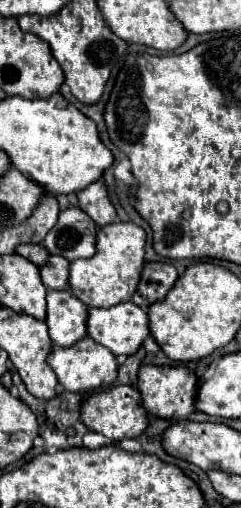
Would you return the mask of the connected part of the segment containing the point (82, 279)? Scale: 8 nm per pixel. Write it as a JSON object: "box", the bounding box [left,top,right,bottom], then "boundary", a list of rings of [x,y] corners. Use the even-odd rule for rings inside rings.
{"box":[69,223,145,307],"boundary":[[[109,223],[105,227],[97,227],[97,253],[91,259],[71,261],[69,263],[69,289],[71,293],[83,301],[87,307],[111,307],[133,297],[133,289],[137,289],[137,281],[141,275],[141,263],[145,261],[145,231],[135,223]]]}

